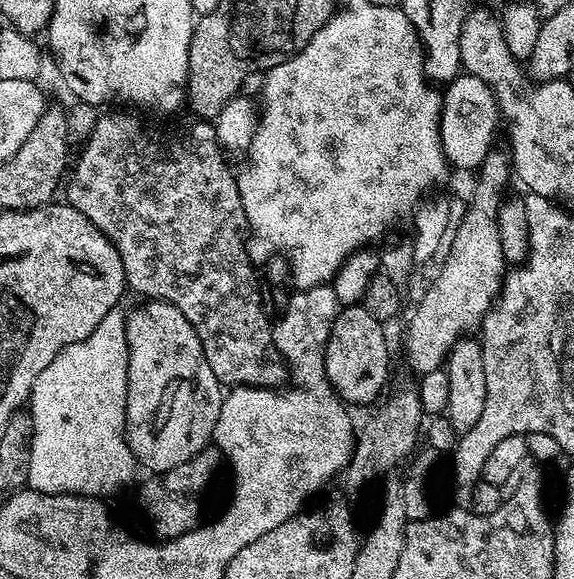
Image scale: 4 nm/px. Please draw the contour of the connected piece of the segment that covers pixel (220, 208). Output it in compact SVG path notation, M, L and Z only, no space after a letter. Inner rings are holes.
M112 110L112 112L101 115L100 121L96 123L96 132L88 143L79 149L80 161L76 164L76 169L71 169L72 181L68 184L67 203L71 204L74 210L78 210L118 250L118 258L122 258L124 267L124 278L129 289L132 288L140 295L140 298L148 300L164 300L167 304L178 306L182 314L186 314L186 322L194 326L198 338L202 342L202 350L206 354L206 362L210 362L210 370L214 370L214 378L222 386L243 386L246 388L275 388L279 389L281 385L289 379L290 372L286 367L280 351L276 348L276 343L272 340L273 325L268 324L268 316L264 313L264 308L260 305L260 280L256 277L256 268L252 265L252 260L248 257L250 253L249 245L246 243L246 229L248 219L242 206L240 197L240 185L235 171L228 169L228 164L224 161L226 157L225 149L221 148L220 141L216 138L215 127L208 122L196 122L189 132L163 132L160 128L147 128L136 116L127 116L127 111Z

